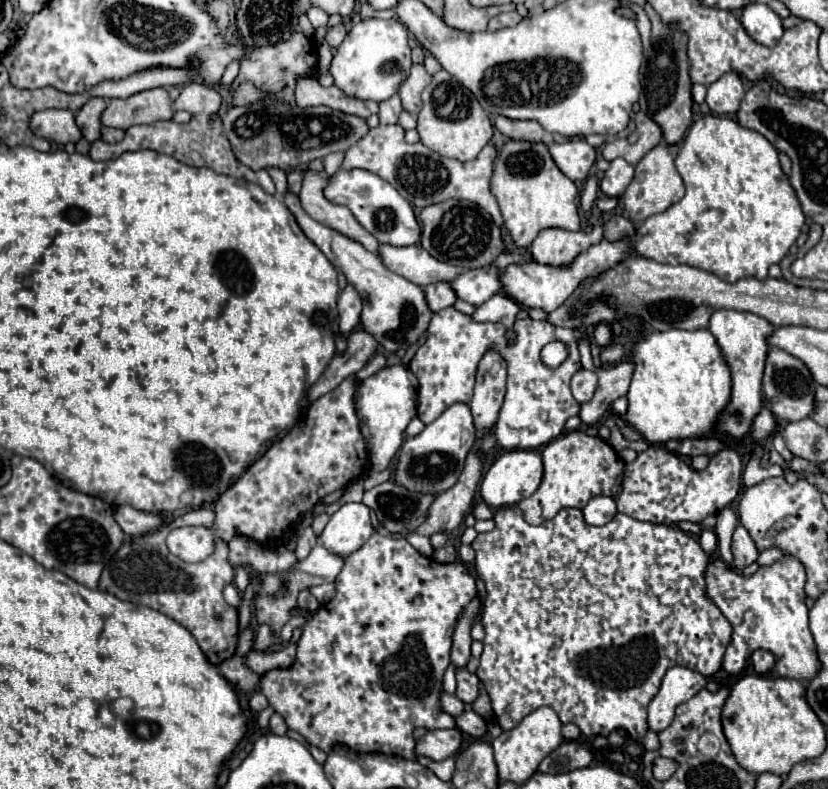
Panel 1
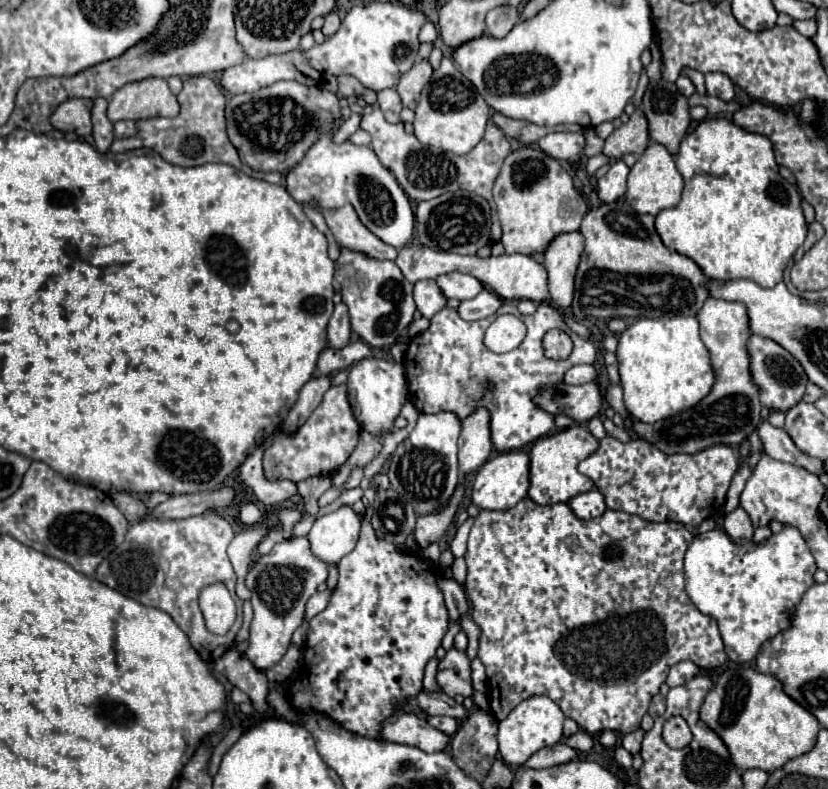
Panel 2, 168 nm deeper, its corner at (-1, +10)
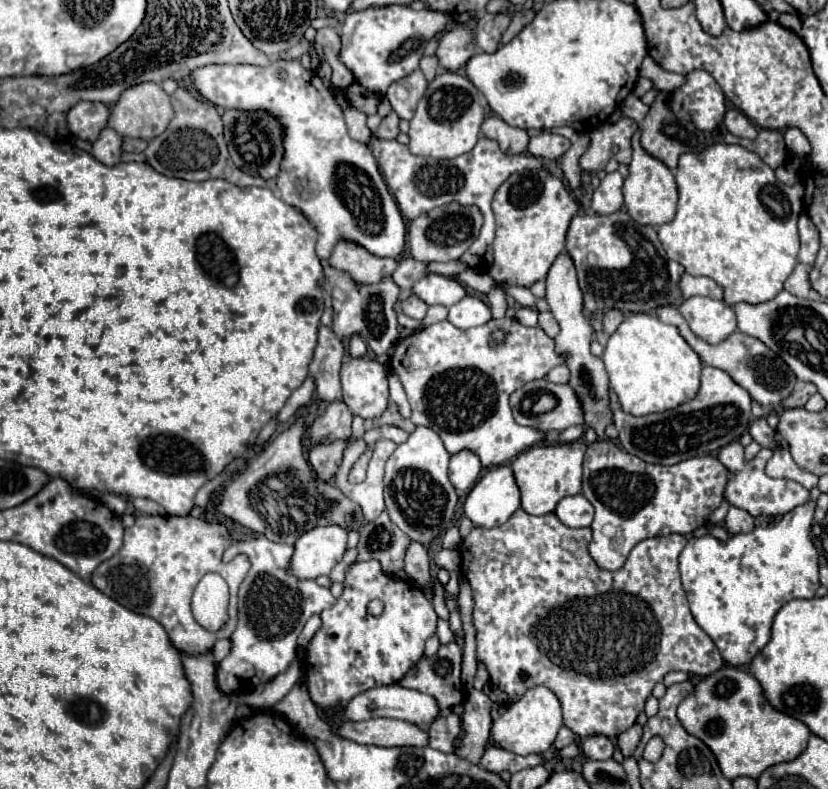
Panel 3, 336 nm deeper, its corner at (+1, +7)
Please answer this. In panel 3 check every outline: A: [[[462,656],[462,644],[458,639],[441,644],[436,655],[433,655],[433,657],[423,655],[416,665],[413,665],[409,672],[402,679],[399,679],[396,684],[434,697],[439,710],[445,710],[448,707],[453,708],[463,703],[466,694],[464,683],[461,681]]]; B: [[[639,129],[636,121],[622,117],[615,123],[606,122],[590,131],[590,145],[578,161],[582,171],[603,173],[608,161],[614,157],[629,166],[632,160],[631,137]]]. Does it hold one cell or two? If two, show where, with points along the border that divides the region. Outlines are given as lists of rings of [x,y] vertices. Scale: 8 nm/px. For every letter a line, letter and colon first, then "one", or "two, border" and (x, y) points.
A: one
B: one

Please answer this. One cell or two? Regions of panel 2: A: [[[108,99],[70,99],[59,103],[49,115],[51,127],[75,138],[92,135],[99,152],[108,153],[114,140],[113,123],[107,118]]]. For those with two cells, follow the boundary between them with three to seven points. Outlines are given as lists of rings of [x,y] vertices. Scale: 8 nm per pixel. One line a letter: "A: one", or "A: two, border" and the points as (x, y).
A: two, border (94, 99), (89, 111), (92, 134)

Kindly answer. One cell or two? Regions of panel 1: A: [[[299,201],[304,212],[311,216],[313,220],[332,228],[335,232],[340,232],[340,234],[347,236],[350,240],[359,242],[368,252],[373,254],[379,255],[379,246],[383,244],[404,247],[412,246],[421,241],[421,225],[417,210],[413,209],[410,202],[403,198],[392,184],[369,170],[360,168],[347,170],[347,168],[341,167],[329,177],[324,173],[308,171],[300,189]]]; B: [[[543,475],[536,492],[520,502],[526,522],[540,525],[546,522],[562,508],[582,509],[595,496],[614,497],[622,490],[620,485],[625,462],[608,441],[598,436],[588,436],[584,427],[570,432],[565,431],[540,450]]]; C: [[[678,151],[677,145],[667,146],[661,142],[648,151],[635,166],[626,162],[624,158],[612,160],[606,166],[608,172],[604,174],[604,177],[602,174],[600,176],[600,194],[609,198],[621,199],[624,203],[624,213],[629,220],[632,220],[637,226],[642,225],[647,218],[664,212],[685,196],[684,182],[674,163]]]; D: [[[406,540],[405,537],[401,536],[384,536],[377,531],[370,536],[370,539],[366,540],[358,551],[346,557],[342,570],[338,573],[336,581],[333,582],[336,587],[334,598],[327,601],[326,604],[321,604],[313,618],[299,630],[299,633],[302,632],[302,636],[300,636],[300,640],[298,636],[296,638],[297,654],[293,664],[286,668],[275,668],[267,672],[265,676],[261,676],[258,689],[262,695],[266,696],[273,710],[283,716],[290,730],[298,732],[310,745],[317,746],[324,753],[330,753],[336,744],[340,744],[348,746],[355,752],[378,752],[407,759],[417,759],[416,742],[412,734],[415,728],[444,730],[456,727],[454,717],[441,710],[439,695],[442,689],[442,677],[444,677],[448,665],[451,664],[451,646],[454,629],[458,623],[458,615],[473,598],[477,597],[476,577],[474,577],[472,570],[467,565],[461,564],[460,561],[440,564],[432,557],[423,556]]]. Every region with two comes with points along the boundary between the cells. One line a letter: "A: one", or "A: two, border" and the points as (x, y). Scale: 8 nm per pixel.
A: two, border (329, 177), (323, 187), (323, 195), (332, 203), (345, 205), (353, 217), (381, 244)
B: one
C: two, border (635, 166), (633, 177), (620, 198)
D: one

